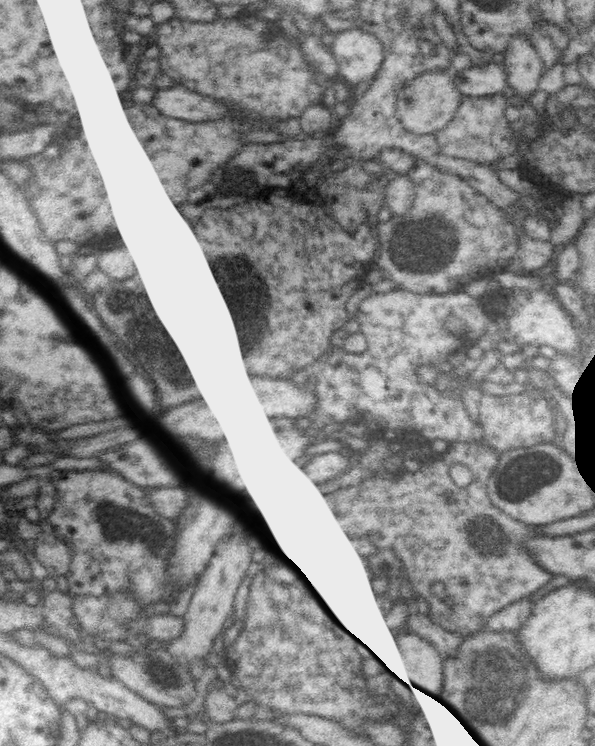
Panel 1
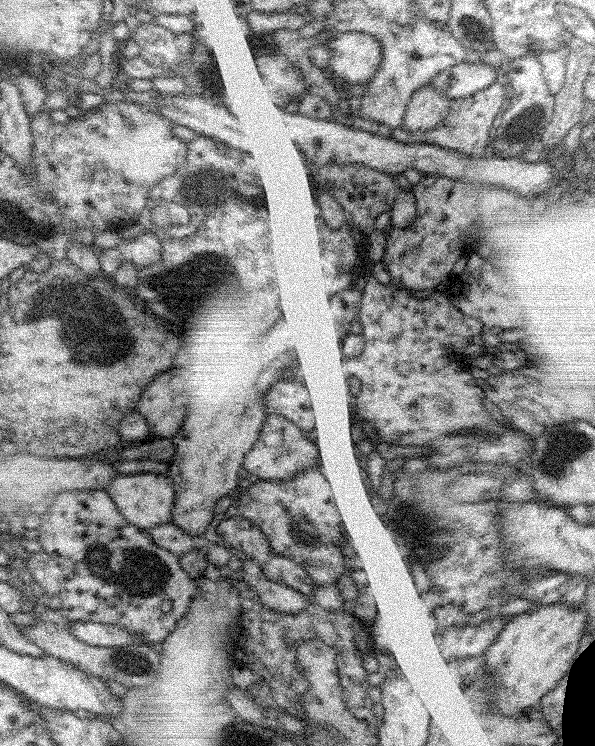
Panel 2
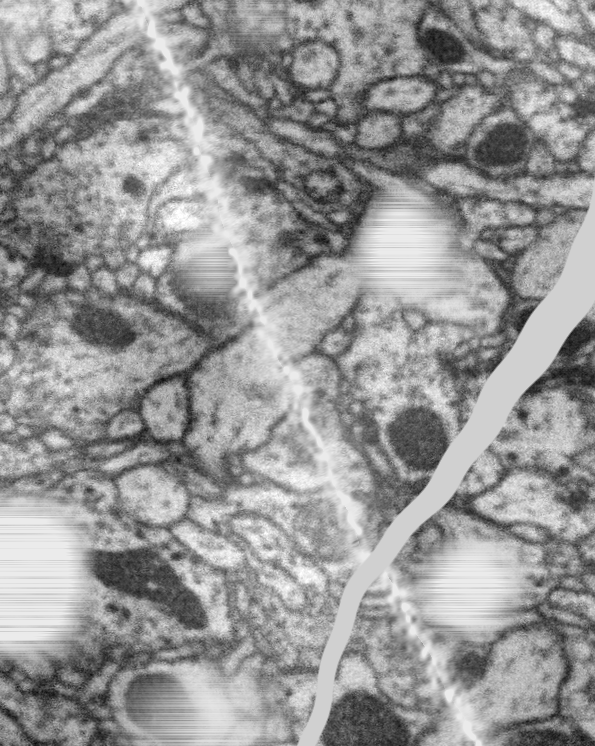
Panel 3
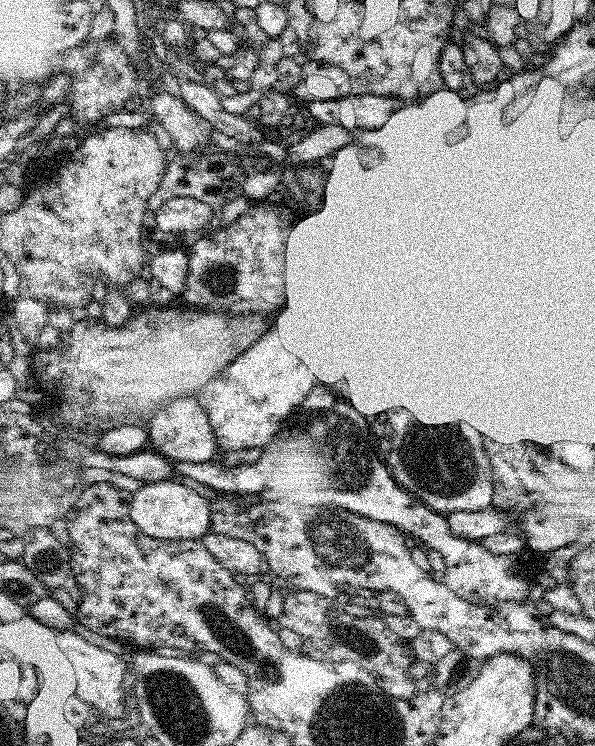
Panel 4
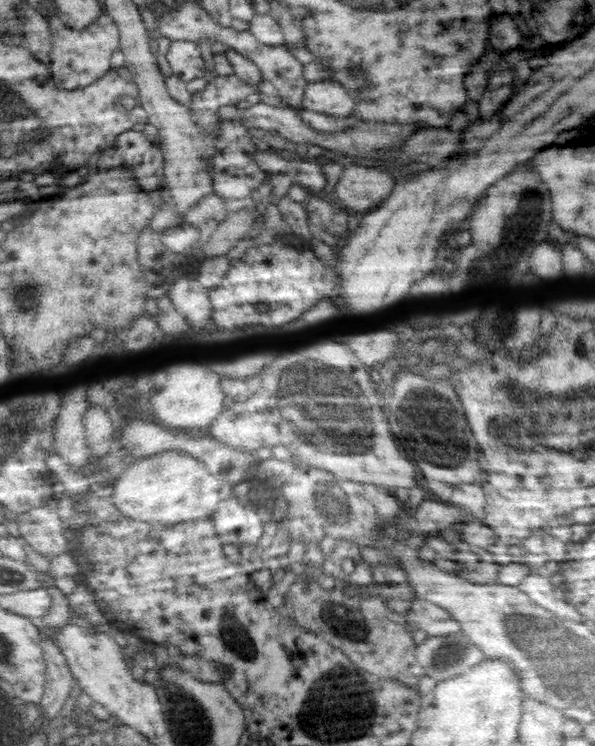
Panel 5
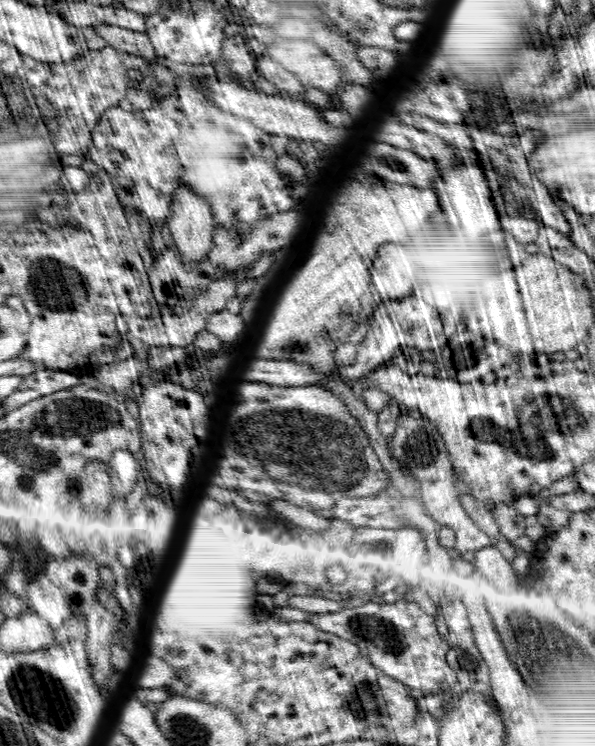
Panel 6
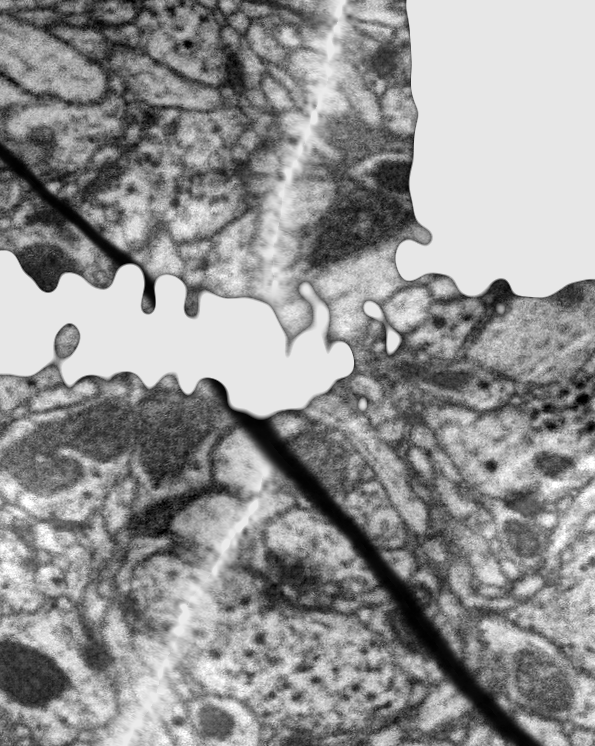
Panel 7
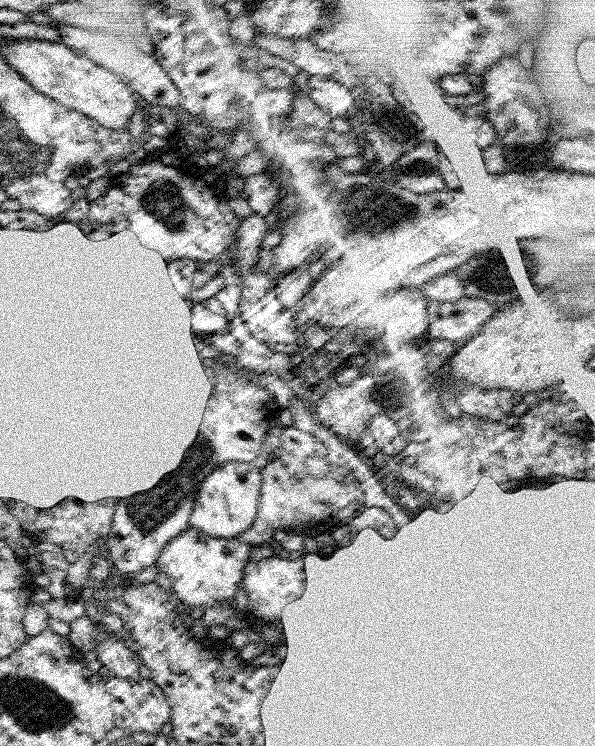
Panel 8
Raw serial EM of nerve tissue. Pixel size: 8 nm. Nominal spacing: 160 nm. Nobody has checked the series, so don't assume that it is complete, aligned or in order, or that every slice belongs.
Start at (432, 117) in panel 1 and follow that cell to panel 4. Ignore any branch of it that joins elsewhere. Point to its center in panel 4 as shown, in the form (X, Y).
(372, 158)

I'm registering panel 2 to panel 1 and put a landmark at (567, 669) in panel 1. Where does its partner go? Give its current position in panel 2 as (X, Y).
(548, 678)

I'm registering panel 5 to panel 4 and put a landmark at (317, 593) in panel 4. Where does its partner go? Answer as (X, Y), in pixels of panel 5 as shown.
(306, 565)

